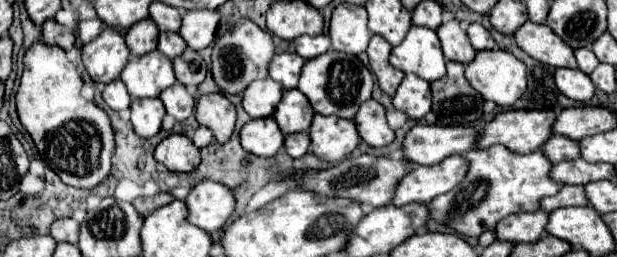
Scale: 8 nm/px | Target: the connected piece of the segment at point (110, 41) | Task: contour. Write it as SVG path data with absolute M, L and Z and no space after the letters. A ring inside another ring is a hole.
M105 28L93 42L83 46L83 64L95 82L109 84L119 78L119 72L129 60L129 50L125 38L113 30Z

